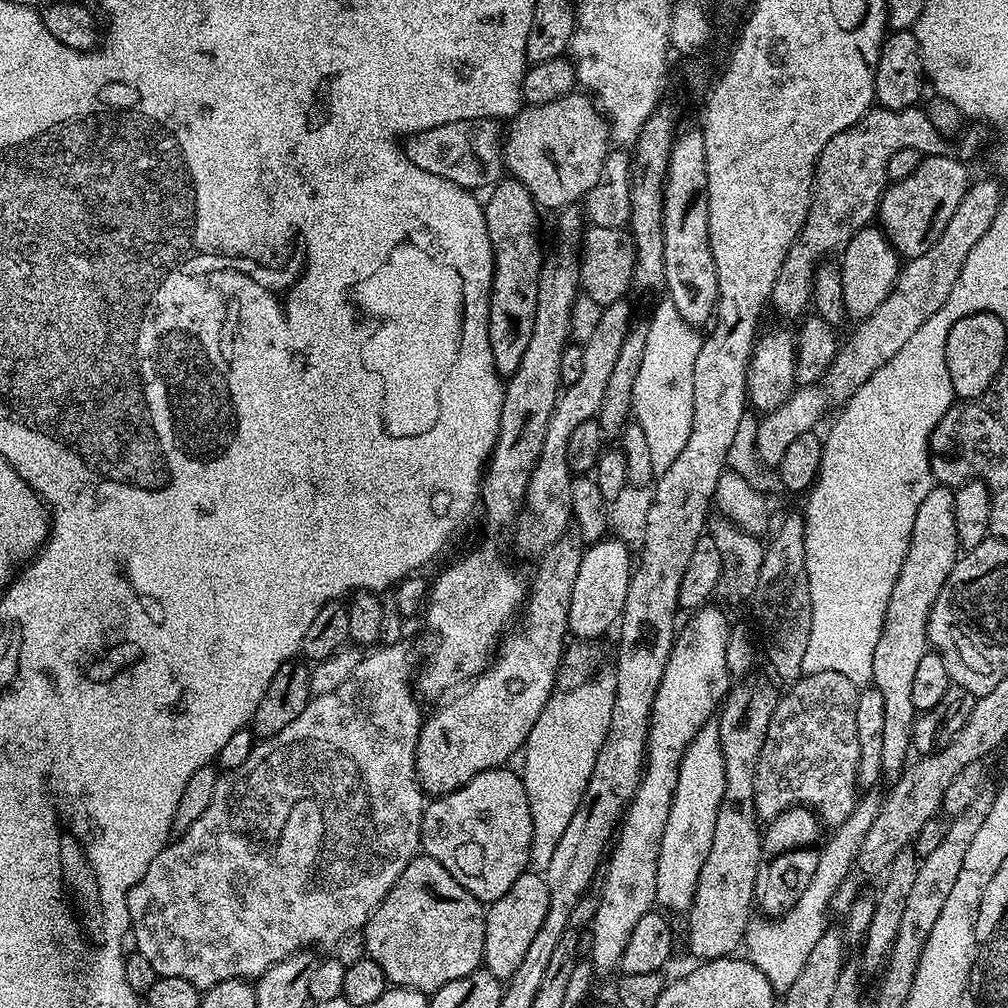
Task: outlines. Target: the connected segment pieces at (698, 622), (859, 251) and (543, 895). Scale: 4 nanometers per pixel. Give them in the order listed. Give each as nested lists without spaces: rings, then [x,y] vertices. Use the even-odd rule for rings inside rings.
[[[705,606],[693,611],[692,621],[679,629],[676,644],[670,650],[670,662],[666,662],[666,674],[662,674],[662,686],[658,686],[658,694],[654,698],[644,777],[640,780],[636,796],[628,803],[611,845],[602,872],[604,888],[590,925],[590,963],[600,974],[619,965],[622,950],[626,950],[626,942],[630,942],[630,930],[634,930],[642,914],[653,911],[657,903],[662,834],[668,831],[670,810],[676,801],[680,763],[692,740],[699,736],[702,726],[713,719],[730,691],[726,662],[730,624],[722,609],[712,607]]]
[[[879,227],[863,228],[842,250],[844,261],[839,261],[840,277],[842,278],[842,298],[844,310],[853,321],[865,320],[894,290],[896,279],[902,267],[902,257],[894,250],[894,246]]]
[[[529,870],[523,872],[502,894],[502,898],[491,901],[487,905],[484,918],[484,958],[483,967],[488,969],[490,974],[494,974],[506,982],[522,966],[522,958],[526,958],[526,949],[530,947],[530,942],[534,942],[534,934],[542,930],[542,922],[546,922],[546,910],[550,906],[550,894],[544,881],[543,875],[539,871]]]

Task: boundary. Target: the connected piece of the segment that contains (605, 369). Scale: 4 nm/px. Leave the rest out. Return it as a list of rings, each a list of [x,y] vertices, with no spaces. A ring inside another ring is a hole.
[[[627,299],[607,305],[600,316],[600,321],[592,328],[588,341],[582,344],[582,374],[578,382],[567,385],[556,400],[554,414],[550,414],[550,426],[546,426],[546,439],[542,441],[542,454],[528,479],[528,489],[515,521],[516,548],[524,556],[539,558],[558,538],[569,531],[573,523],[572,481],[574,474],[566,458],[566,446],[570,446],[570,433],[582,422],[593,419],[606,398],[606,385],[610,383],[610,374],[618,363],[618,354],[622,351],[622,342],[633,319],[632,308]]]

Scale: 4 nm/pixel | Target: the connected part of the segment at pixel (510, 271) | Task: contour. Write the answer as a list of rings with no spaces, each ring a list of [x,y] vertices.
[[[504,178],[487,196],[488,201],[483,201],[482,207],[492,247],[492,293],[486,302],[488,333],[494,366],[501,377],[507,378],[518,370],[532,337],[534,310],[538,307],[538,278],[546,252],[540,249],[541,213],[526,186]]]

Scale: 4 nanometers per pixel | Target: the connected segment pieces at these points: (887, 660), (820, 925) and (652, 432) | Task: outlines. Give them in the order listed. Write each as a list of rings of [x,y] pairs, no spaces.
[[[933,486],[930,494],[922,498],[922,506],[914,514],[914,530],[910,534],[910,542],[906,550],[906,558],[902,562],[902,570],[898,570],[898,578],[894,582],[894,590],[890,594],[890,602],[884,606],[884,625],[878,638],[878,646],[874,646],[874,674],[872,684],[882,690],[882,699],[886,709],[886,726],[882,730],[882,770],[889,781],[900,779],[900,773],[909,763],[908,752],[912,747],[912,726],[918,715],[912,701],[910,689],[914,686],[914,674],[918,670],[918,662],[922,662],[925,652],[929,651],[928,619],[930,610],[942,590],[942,586],[950,578],[962,549],[958,542],[958,529],[954,527],[954,491],[948,486]]]
[[[853,818],[835,825],[833,832],[836,833],[829,840],[827,837],[823,841],[818,858],[818,870],[814,870],[810,886],[802,890],[795,906],[779,918],[760,918],[764,920],[756,918],[748,925],[747,959],[751,960],[754,966],[758,966],[762,974],[766,974],[772,991],[777,994],[783,994],[788,991],[788,987],[794,986],[794,978],[802,971],[804,959],[810,955],[814,942],[818,942],[818,938],[822,938],[822,934],[826,931],[824,919],[830,916],[830,901],[834,898],[840,883],[849,879],[851,872],[848,871],[853,871],[854,868],[852,832],[861,831],[858,820]]]
[[[664,298],[656,308],[652,320],[647,321],[646,354],[642,354],[642,366],[638,370],[638,378],[634,382],[632,395],[632,416],[635,423],[642,426],[642,434],[646,434],[646,443],[650,446],[650,459],[654,465],[654,477],[666,474],[666,470],[682,454],[686,447],[686,438],[690,438],[690,426],[694,426],[694,358],[698,358],[701,333],[693,325],[688,324],[674,310],[672,301]]]

